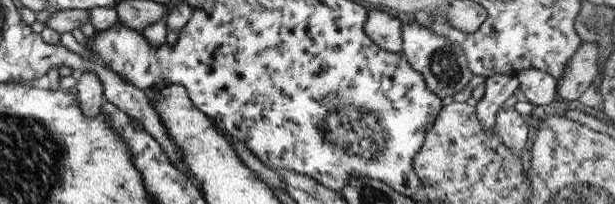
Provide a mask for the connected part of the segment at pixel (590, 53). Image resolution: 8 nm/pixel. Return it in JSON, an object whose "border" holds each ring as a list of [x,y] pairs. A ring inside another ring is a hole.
{"border":[[[583,44],[574,52],[564,66],[562,81],[557,81],[556,94],[563,100],[577,101],[581,93],[594,81],[593,70],[596,62],[596,44]]]}

